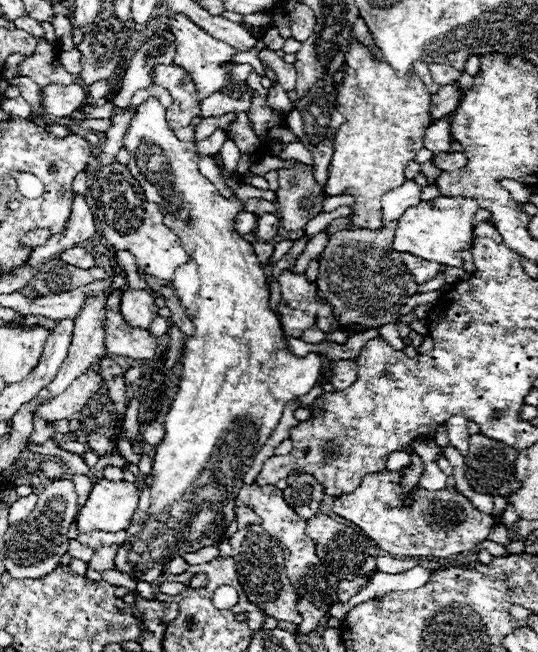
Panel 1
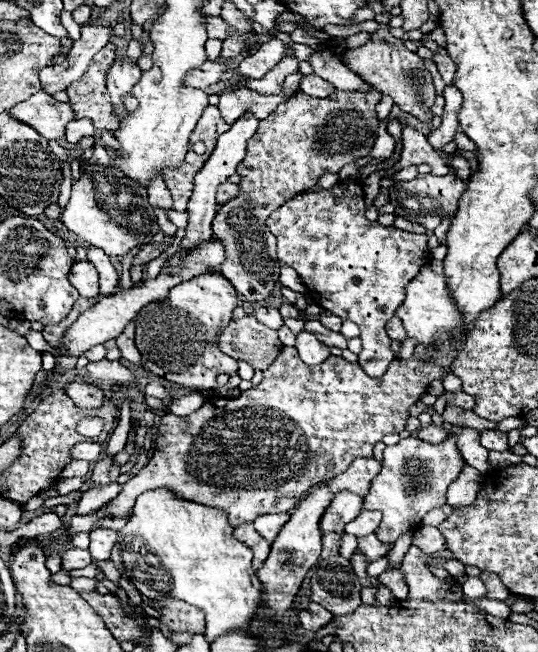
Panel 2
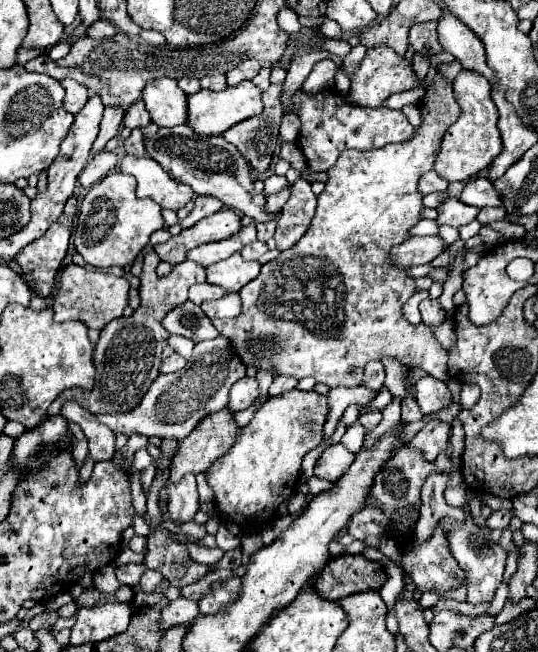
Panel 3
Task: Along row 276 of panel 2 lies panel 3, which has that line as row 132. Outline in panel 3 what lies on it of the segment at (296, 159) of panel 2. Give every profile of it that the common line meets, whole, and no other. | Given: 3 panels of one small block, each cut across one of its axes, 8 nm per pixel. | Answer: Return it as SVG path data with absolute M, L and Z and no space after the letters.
M272 84L264 94L264 112L260 116L248 118L238 126L226 130L224 138L232 142L244 158L248 158L250 166L258 172L266 172L272 162L272 152L278 146L278 126L282 120L282 104L280 104L282 84Z

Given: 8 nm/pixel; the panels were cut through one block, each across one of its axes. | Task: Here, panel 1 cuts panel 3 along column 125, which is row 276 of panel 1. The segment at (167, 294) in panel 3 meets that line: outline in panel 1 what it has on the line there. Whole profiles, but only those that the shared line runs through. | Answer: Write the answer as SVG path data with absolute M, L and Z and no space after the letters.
M390 222L390 226L380 232L340 230L328 238L328 244L320 254L320 272L316 282L344 328L354 324L372 328L396 322L400 318L398 310L406 304L406 298L418 292L418 284L406 270L402 256L390 256L394 232L396 222Z

